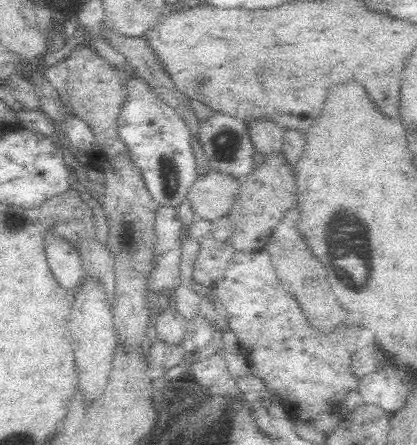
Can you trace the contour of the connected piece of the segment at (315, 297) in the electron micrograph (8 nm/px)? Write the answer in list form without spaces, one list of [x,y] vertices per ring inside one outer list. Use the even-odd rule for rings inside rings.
[[[295,208],[283,212],[281,220],[277,222],[273,234],[267,240],[267,246],[283,246],[283,252],[269,252],[271,262],[275,266],[275,272],[283,284],[283,288],[287,288],[291,294],[295,294],[297,298],[303,300],[303,308],[307,312],[309,320],[315,320],[315,324],[319,324],[321,328],[329,328],[331,324],[335,324],[335,320],[345,320],[345,308],[341,306],[341,302],[335,300],[335,294],[329,286],[329,280],[325,278],[325,264],[319,260],[319,256],[311,250],[311,246],[305,242],[305,238],[297,232],[295,226]]]

